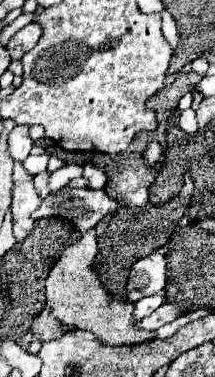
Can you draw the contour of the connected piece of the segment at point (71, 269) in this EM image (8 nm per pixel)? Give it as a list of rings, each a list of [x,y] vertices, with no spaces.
[[[93,228],[87,230],[79,242],[67,246],[59,254],[45,284],[45,304],[49,306],[51,314],[67,326],[93,332],[99,340],[111,346],[139,344],[151,340],[153,332],[139,330],[137,322],[131,318],[133,304],[121,298],[113,298],[109,292],[105,292],[105,288],[101,288],[101,280],[97,278],[91,266],[95,262],[95,256],[97,256],[97,236]]]

